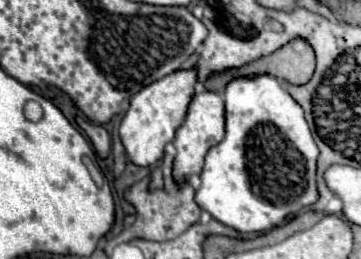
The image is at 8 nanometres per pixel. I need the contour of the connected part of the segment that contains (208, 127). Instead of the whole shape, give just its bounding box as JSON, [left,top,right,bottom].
[174,91,224,179]

